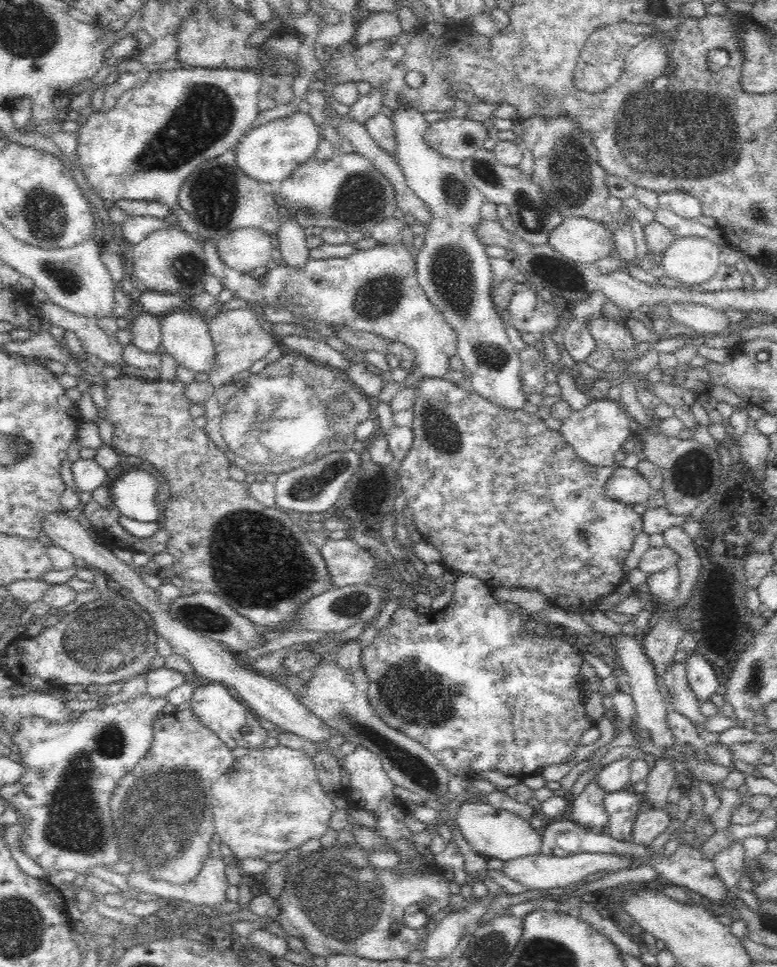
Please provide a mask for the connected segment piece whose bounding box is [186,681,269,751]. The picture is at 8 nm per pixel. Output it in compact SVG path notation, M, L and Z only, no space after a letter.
M207 681L202 683L194 689L194 694L186 707L191 709L196 719L217 734L217 737L230 749L238 746L243 746L248 751L259 749L269 737L268 730L260 726L251 710L236 697L234 691L222 683Z

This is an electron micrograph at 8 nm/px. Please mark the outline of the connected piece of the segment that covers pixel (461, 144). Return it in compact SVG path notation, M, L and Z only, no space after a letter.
M447 115L447 119L439 120L429 124L424 140L426 144L435 148L442 156L463 161L470 158L476 151L484 149L484 141L489 138L486 126L482 121L455 117Z

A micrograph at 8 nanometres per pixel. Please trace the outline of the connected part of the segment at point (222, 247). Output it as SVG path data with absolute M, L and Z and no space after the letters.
M240 228L215 241L216 251L232 270L250 273L271 260L271 237L258 228Z

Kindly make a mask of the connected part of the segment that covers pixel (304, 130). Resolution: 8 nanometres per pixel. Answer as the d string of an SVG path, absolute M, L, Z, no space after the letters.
M298 112L251 128L235 146L236 164L246 176L258 182L268 182L268 184L282 182L300 163L314 158L321 127L314 123L308 113Z

